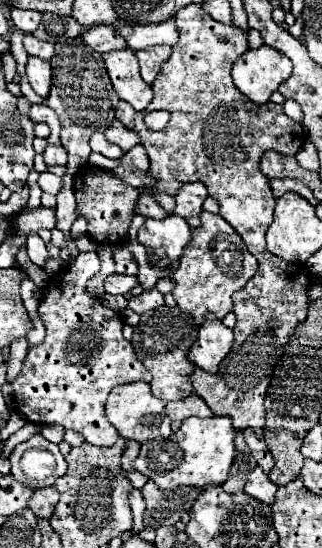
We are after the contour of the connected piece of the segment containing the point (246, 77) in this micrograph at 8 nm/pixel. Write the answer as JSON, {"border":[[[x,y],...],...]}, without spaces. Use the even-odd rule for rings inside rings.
{"border":[[[260,46],[258,50],[248,50],[244,52],[236,64],[232,66],[232,78],[234,78],[234,86],[250,100],[254,102],[256,106],[262,106],[270,100],[270,96],[278,90],[278,86],[282,82],[286,82],[286,78],[290,78],[292,74],[292,66],[290,66],[290,60],[280,54],[278,50],[270,48],[270,46]]]}

